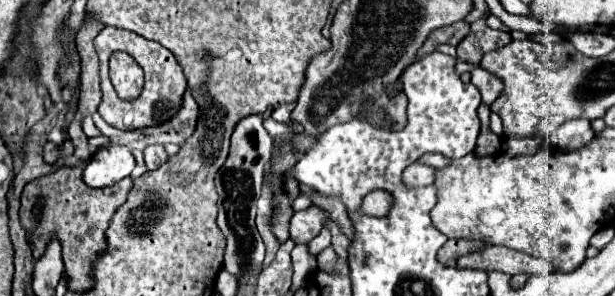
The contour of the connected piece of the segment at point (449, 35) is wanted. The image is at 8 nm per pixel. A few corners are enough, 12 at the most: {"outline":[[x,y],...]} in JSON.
{"outline":[[466,21],[436,29],[414,62],[432,53],[438,43],[456,47],[468,33]]}

